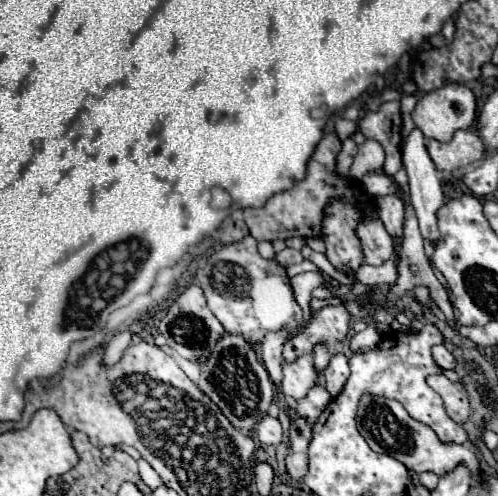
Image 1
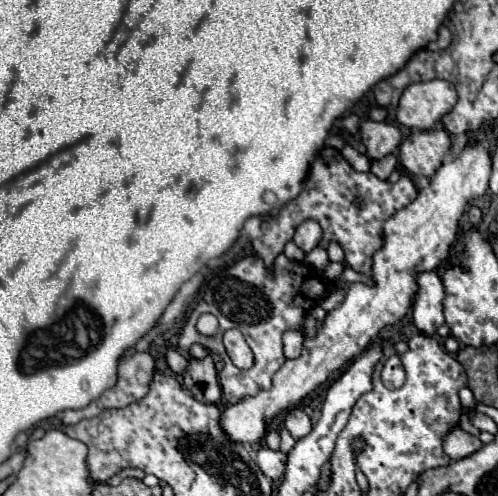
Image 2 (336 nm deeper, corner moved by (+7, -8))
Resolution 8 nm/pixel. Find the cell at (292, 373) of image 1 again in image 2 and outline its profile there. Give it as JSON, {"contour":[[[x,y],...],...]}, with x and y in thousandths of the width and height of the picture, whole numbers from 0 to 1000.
{"contour":[[[590,823],[590,827],[582,827],[582,831],[574,835],[570,863],[586,875],[590,887],[602,887],[602,883],[610,883],[614,875],[622,875],[622,867],[627,867],[627,851],[622,851],[622,843],[618,843],[606,827]]]}

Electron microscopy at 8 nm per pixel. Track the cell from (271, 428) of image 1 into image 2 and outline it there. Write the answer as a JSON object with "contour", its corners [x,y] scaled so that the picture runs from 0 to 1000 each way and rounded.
{"contour":[[[522,903],[514,931],[518,931],[522,948],[530,952],[530,960],[538,960],[546,968],[562,968],[570,960],[574,919],[566,911],[550,911],[550,907],[538,907],[538,903]]]}

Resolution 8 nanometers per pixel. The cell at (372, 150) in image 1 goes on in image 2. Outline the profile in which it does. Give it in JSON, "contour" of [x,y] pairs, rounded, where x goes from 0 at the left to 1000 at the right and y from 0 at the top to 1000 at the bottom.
{"contour":[[[735,242],[723,254],[723,274],[727,274],[727,290],[739,302],[739,315],[747,323],[771,319],[775,310],[795,306],[807,270],[795,254],[779,250],[779,246],[751,246],[751,242]]]}

